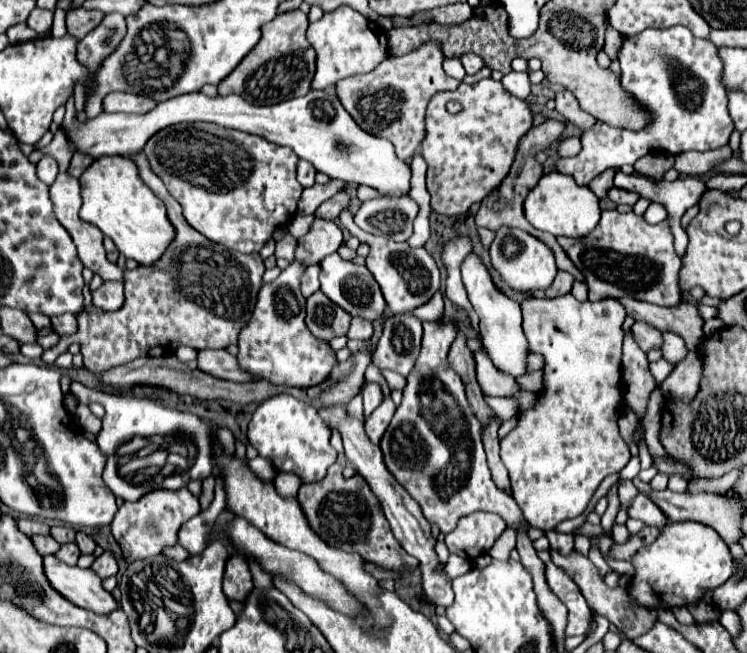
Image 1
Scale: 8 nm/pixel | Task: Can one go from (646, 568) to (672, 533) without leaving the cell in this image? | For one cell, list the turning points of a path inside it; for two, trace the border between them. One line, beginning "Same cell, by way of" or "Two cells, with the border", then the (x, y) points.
Same cell, by way of (661, 557)

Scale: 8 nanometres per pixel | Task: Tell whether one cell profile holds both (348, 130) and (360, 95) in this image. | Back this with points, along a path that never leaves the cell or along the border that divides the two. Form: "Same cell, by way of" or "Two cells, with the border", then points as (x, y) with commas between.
Two cells, with the border (334, 88), (341, 104), (343, 104), (347, 112), (353, 117), (353, 120), (365, 132), (392, 142), (395, 154), (399, 157), (399, 160), (409, 162)

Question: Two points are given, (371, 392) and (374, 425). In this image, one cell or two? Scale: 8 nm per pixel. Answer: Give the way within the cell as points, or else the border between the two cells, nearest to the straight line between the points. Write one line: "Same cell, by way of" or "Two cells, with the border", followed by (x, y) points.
Two cells, with the border (365, 419), (367, 419), (371, 415), (371, 412), (375, 411), (375, 408), (377, 408), (377, 406), (381, 404), (384, 398)

